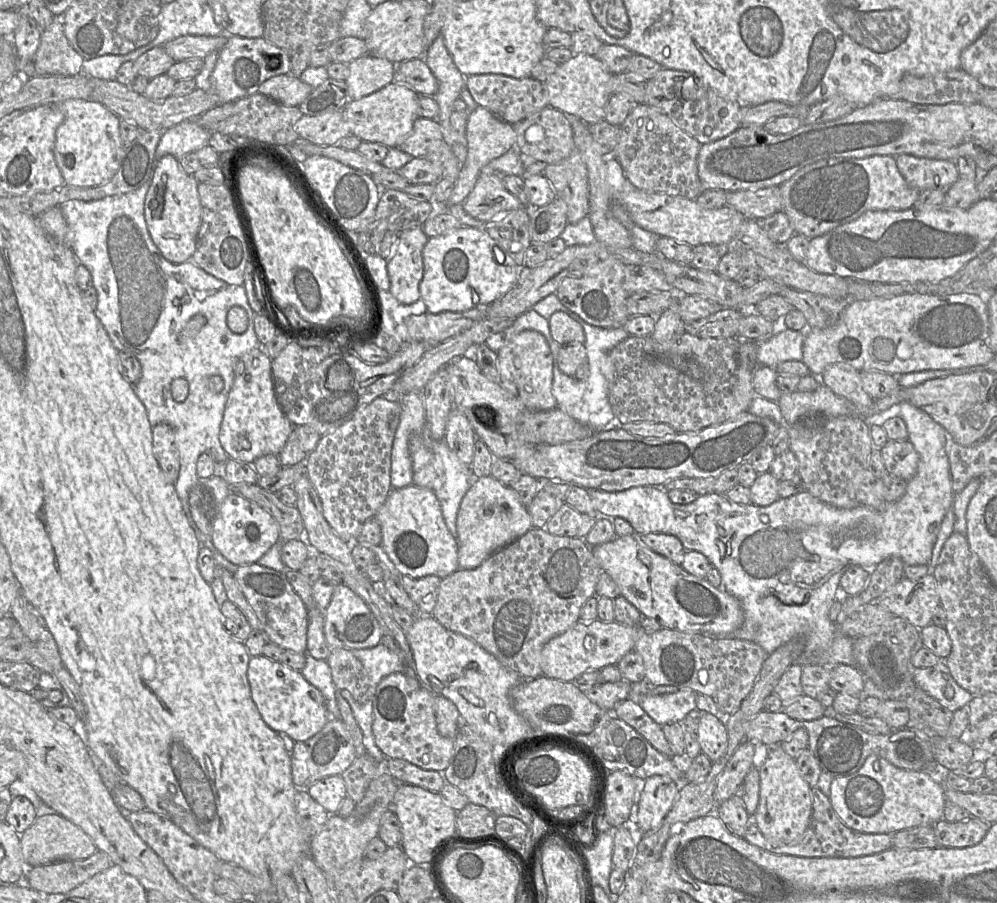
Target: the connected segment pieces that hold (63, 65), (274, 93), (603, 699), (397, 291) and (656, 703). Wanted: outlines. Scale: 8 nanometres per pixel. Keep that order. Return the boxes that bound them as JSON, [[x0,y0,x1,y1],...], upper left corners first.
[[34,17,84,76],[258,74,314,107],[578,680,632,712],[387,227,428,304],[640,689,698,726]]

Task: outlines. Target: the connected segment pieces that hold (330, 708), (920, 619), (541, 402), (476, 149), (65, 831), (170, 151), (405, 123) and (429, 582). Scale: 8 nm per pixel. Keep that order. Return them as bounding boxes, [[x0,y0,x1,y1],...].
[[300,654,341,717],[877,573,940,629],[498,330,556,410],[446,106,517,205],[20,814,98,868],[155,120,212,163],[342,82,419,148],[401,575,441,615]]

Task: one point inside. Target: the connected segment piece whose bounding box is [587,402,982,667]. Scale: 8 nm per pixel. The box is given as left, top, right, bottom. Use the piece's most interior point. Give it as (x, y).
(783, 562)

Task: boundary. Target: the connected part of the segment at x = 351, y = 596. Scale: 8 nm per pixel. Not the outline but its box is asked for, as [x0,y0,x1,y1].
[324,584,382,649]

